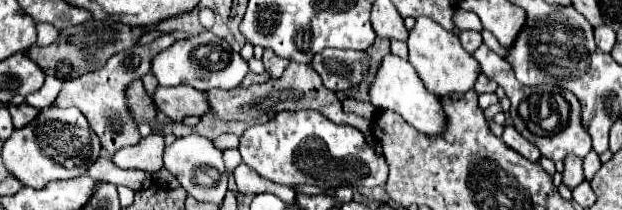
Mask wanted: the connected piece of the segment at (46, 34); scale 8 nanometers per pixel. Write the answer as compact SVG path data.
M38 23L38 41L36 45L40 47L46 47L50 43L54 43L54 39L58 37L58 29L50 23Z

